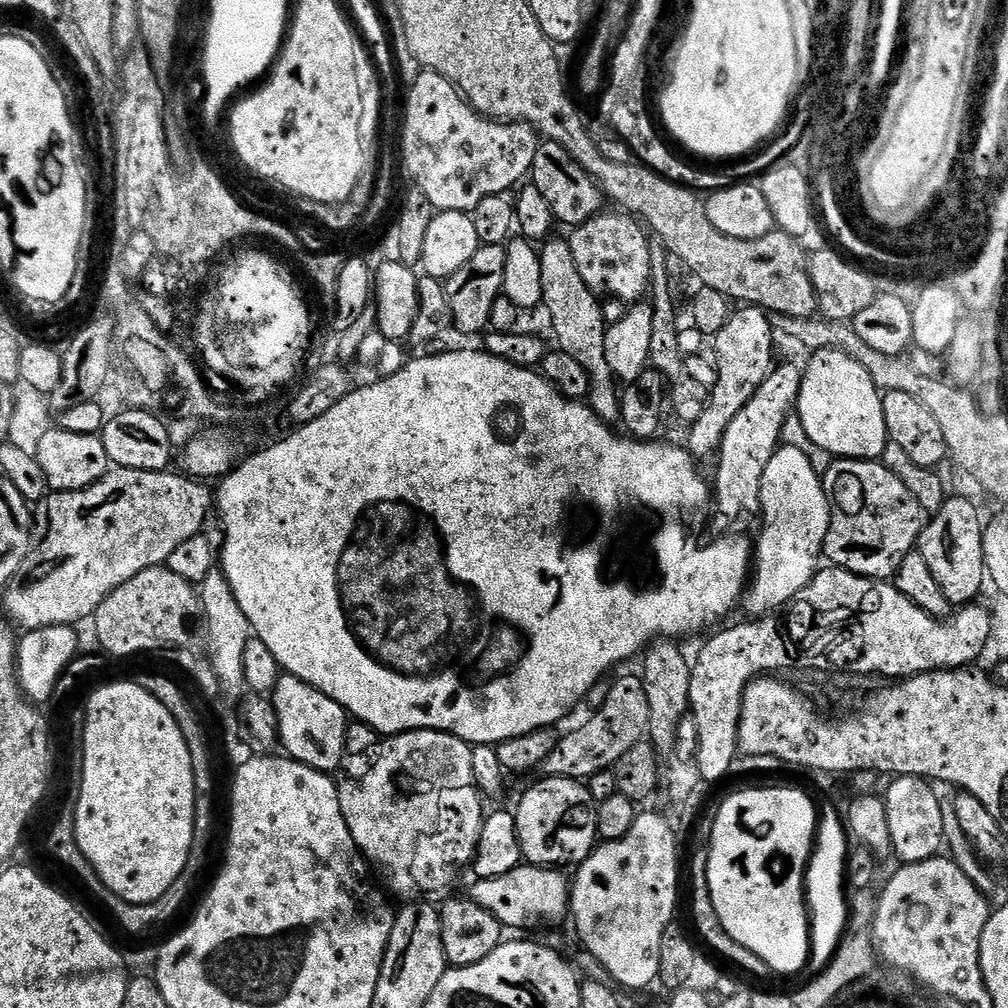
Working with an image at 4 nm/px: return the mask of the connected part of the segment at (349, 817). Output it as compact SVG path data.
M401 732L391 737L379 762L369 772L359 779L339 781L342 818L346 818L346 826L350 826L350 834L365 861L384 875L387 891L393 897L401 896L404 902L436 902L463 874L464 867L475 861L486 811L482 793L476 787L472 750L473 745L448 732Z

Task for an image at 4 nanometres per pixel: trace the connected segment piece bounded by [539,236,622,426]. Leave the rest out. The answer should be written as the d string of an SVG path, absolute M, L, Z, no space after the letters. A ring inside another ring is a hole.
M558 236L553 237L552 239L549 239L541 247L541 250L539 251L539 253L540 253L540 265L542 266L542 288L543 288L543 298L544 298L543 307L545 308L546 313L548 313L549 316L551 316L551 322L552 322L551 331L552 331L552 334L555 334L556 336L556 340L558 342L557 347L559 348L559 351L566 353L568 357L578 362L578 364L582 366L583 369L586 370L588 374L588 379L589 379L589 392L586 397L586 400L592 412L595 413L595 415L599 417L599 419L603 421L604 424L609 425L609 426L617 425L621 421L622 400L620 397L620 390L617 390L616 388L618 384L616 381L615 374L613 370L611 370L610 364L608 364L608 358L606 358L605 338L607 334L608 325L606 323L605 316L604 316L603 303L599 300L599 297L596 295L596 293L592 292L590 288L586 286L586 282L583 281L582 276L580 275L580 273L578 273L578 266L577 266L577 263L574 262L574 256L572 252L571 243L567 239L562 240L558 238Z

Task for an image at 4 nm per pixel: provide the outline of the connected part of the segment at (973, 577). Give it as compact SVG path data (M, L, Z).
M964 496L945 499L940 512L925 523L924 532L918 541L918 550L930 566L930 574L942 586L942 594L954 606L968 606L986 586L986 571L983 556L983 532L985 521L980 512Z

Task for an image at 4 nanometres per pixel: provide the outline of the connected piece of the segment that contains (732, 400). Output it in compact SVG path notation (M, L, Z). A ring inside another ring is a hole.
M741 307L729 315L725 326L714 337L716 358L714 365L717 372L717 384L713 388L712 397L706 406L705 413L687 429L688 453L697 461L704 462L707 456L715 457L720 450L720 443L737 414L754 398L754 394L770 378L776 356L772 353L772 336L774 324L769 313L762 308ZM740 311L740 312L736 312Z

